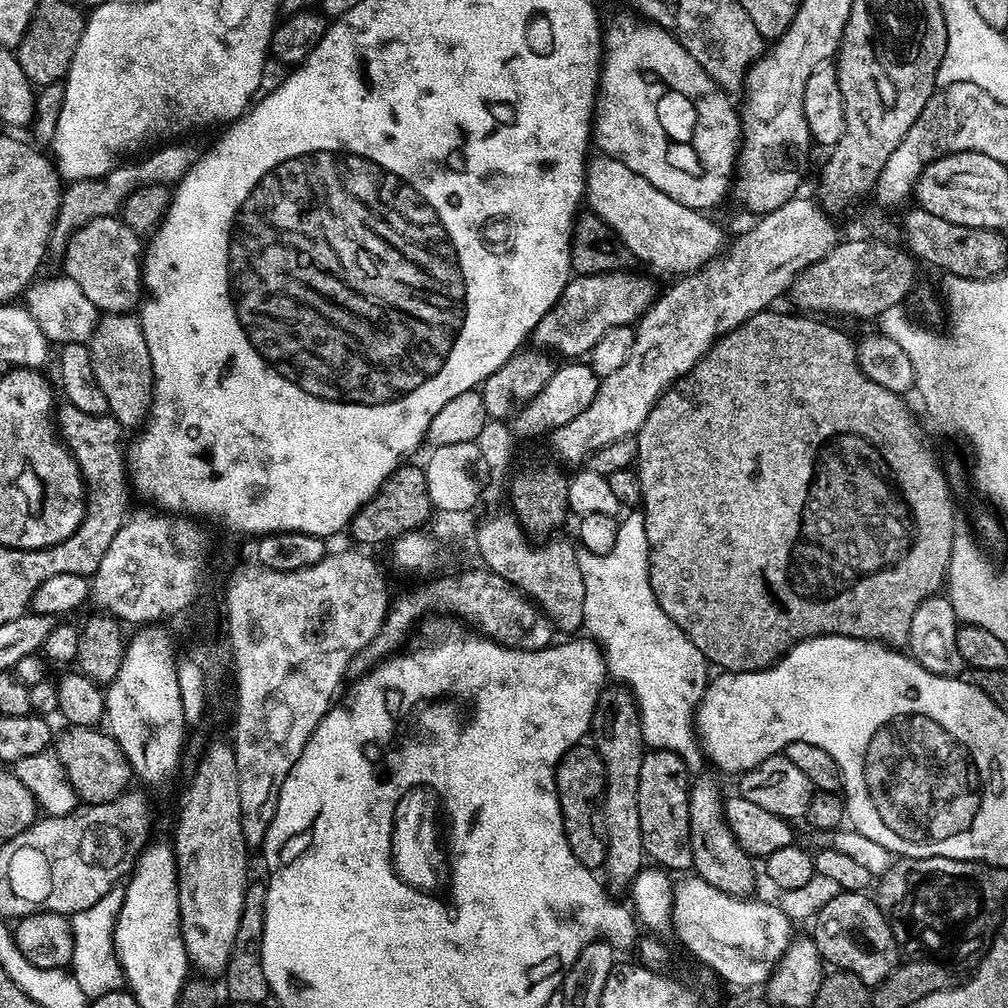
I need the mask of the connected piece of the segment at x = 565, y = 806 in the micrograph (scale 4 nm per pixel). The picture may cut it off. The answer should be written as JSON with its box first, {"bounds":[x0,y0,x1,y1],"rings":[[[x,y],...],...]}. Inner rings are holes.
{"bounds":[556,742,604,869],"rings":[[[581,742],[569,748],[556,765],[556,793],[564,815],[564,833],[574,850],[574,858],[587,868],[599,869],[604,862],[604,838],[598,827],[598,801],[604,794],[604,763],[591,743]]]}

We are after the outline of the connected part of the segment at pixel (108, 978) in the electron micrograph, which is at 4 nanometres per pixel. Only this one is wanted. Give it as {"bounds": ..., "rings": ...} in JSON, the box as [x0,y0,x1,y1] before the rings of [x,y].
{"bounds":[70,887,124,1000],"rings":[[[123,887],[111,888],[94,906],[76,913],[71,917],[72,937],[74,938],[74,954],[70,971],[81,987],[84,996],[93,1000],[102,994],[121,991],[124,983],[124,972],[116,960],[116,947],[112,945],[112,935],[118,914],[124,901]]]}

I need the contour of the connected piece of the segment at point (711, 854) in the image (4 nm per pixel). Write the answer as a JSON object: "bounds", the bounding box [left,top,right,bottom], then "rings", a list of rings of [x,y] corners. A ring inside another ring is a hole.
{"bounds":[689,774,756,897],"rings":[[[700,774],[691,781],[689,800],[689,840],[692,851],[692,865],[695,875],[702,877],[710,886],[731,896],[747,897],[756,884],[756,872],[752,869],[753,857],[742,850],[734,838],[727,820],[724,819],[725,797],[720,796],[720,788],[708,777]]]}

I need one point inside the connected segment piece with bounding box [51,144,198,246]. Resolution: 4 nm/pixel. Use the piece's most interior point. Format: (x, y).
(81, 201)

